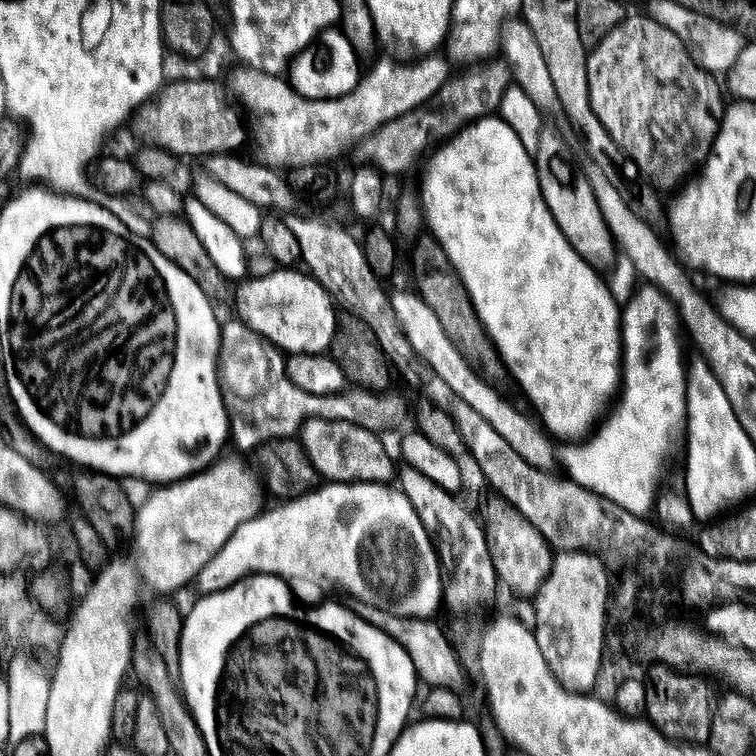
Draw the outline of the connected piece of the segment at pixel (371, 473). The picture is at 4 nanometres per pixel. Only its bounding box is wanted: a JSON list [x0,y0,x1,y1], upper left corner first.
[302,420,398,485]

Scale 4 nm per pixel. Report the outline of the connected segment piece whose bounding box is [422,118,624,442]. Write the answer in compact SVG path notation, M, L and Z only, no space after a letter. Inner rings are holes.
M480 118L468 124L463 130L457 131L457 136L433 158L432 165L429 166L428 173L424 176L422 212L426 217L427 227L428 224L432 227L429 228L431 235L435 236L436 241L446 250L450 262L456 268L457 274L462 278L462 282L466 286L466 290L470 294L470 298L474 302L474 306L478 310L486 330L490 334L490 338L496 343L500 357L504 360L504 365L508 367L509 372L512 373L512 379L516 381L519 391L521 393L525 392L528 395L529 402L536 407L537 413L535 412L535 415L542 421L543 427L557 441L580 442L605 419L610 405L617 399L618 393L622 388L622 361L624 359L622 308L612 297L611 287L607 283L603 284L600 281L603 280L601 273L597 272L595 268L591 268L574 251L570 246L570 242L566 242L562 230L558 230L558 222L554 222L554 218L542 198L542 190L538 182L536 161L533 153L526 146L522 146L518 134L514 134L512 127L503 118L495 118L496 120L486 119Z

